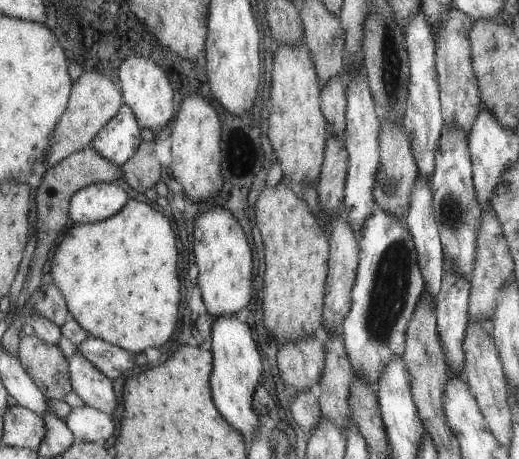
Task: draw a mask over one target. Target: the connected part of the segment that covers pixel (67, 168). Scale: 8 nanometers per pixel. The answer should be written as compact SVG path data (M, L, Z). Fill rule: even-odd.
M86 146L81 151L70 154L53 168L48 168L45 175L41 177L40 185L34 190L34 204L36 204L36 248L32 258L36 260L50 260L50 256L56 250L57 242L61 233L69 225L66 210L69 210L70 198L80 189L92 183L108 183L116 181L119 178L121 169L114 162L106 160L94 151L92 146ZM119 174L119 175L118 175Z

